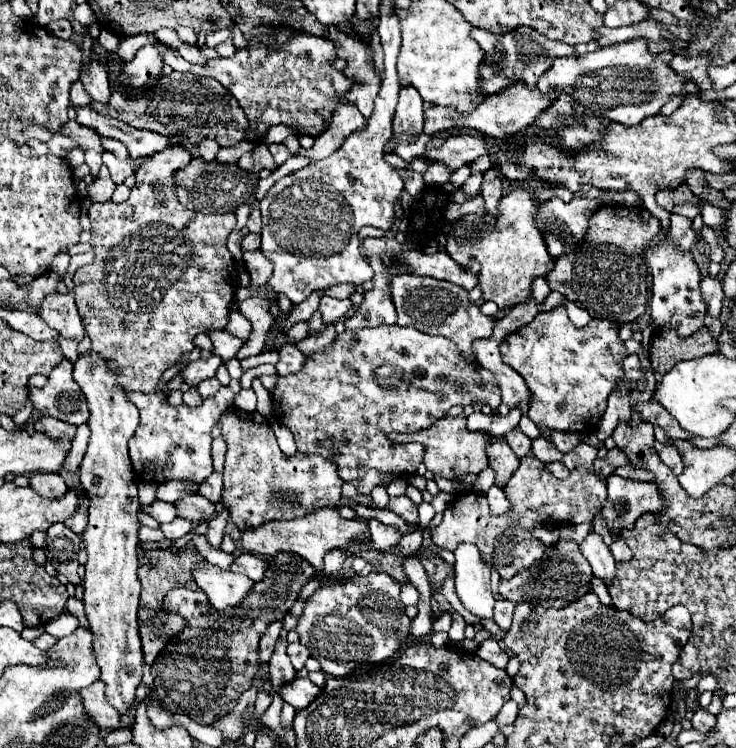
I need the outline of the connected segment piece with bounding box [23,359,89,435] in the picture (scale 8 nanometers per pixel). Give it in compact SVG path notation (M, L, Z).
M63 361L61 365L51 371L49 381L41 389L31 389L31 399L33 399L33 409L23 429L31 435L34 433L33 423L40 414L61 419L71 425L81 425L87 423L89 419L89 409L87 401L83 399L83 391L79 385L73 381L71 375L73 367L71 361Z

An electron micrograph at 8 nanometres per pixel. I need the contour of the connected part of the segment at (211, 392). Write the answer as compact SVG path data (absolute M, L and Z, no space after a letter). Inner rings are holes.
M205 379L203 383L199 383L197 385L197 391L201 393L201 397L215 397L215 393L219 391L219 387L221 387L221 383L217 381L217 379Z

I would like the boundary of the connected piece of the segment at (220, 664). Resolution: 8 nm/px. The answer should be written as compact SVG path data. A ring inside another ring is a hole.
M277 553L267 559L265 579L255 583L251 595L241 605L227 611L211 609L203 591L169 591L163 609L185 617L189 629L183 629L167 643L151 667L159 699L173 713L187 713L201 725L211 725L219 715L231 711L259 671L259 639L265 627L289 611L311 575L315 575L315 569L305 559L291 553Z

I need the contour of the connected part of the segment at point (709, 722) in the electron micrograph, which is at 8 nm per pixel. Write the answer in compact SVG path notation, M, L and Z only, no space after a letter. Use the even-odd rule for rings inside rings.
M697 707L695 709L695 713L693 713L693 719L691 719L691 723L693 723L693 727L695 729L699 729L699 731L709 731L711 727L715 727L715 715L711 715L707 709L703 709L703 707Z

